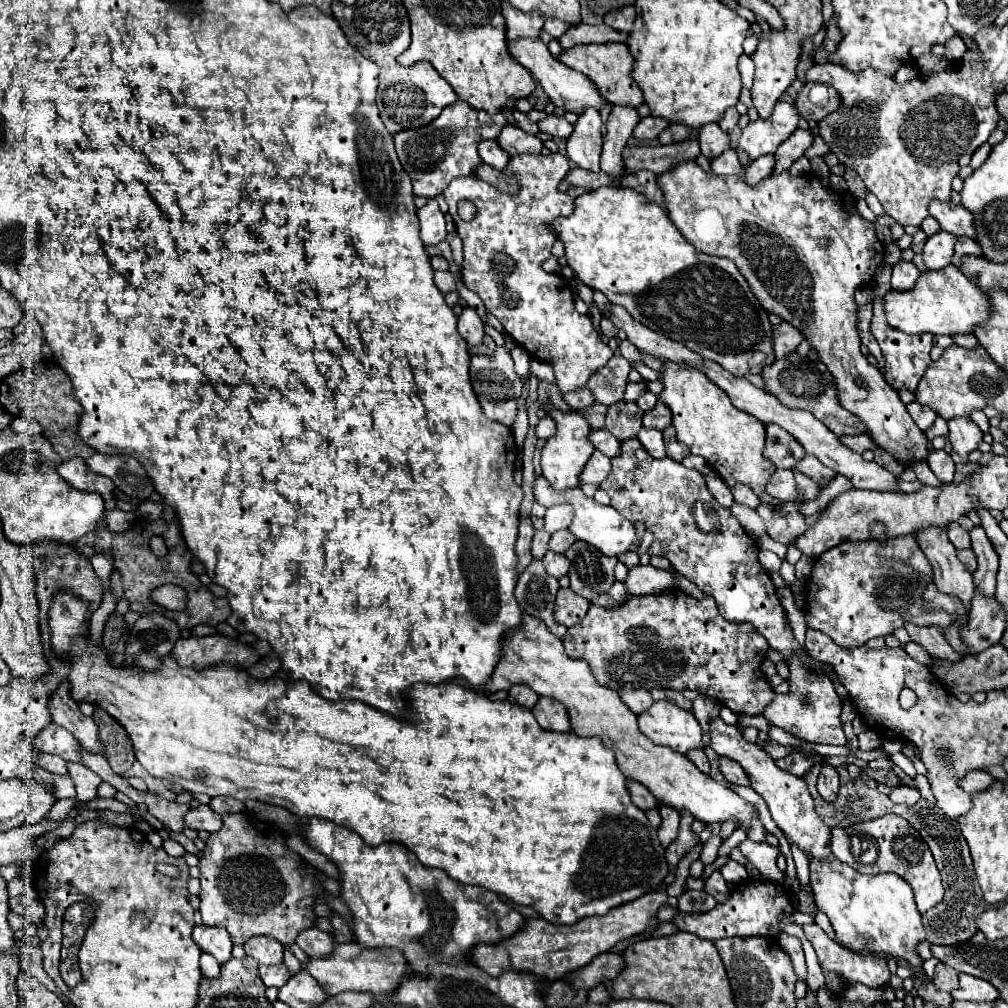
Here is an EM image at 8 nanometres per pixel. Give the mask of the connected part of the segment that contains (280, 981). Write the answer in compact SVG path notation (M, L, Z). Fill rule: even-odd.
M279 963L277 967L265 967L265 965L259 965L259 977L261 981L265 983L265 987L281 987L287 983L287 979L291 977L285 969L283 963Z

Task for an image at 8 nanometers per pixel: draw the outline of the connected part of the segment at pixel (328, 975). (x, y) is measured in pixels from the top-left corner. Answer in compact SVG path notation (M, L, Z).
M357 943L335 945L331 955L327 957L309 957L303 963L303 971L307 971L319 985L327 991L327 995L337 995L343 991L359 991L359 993L375 993L389 995L399 985L401 977L407 971L405 957L397 949L363 949Z

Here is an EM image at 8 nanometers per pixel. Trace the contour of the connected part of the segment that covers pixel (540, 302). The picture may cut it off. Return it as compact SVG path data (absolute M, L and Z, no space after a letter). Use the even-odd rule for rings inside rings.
M523 153L509 157L503 169L507 179L517 181L519 193L505 193L475 175L453 179L443 193L463 241L463 283L483 299L487 311L501 321L503 329L521 349L553 365L557 387L563 393L583 387L589 375L603 367L613 355L609 345L603 343L601 335L593 329L591 319L577 313L569 281L541 267L543 261L551 257L551 247L557 239L549 225L561 215L571 215L575 209L573 199L557 191L557 185L569 169L569 161L561 153ZM459 201L471 201L477 207L471 221L459 217Z

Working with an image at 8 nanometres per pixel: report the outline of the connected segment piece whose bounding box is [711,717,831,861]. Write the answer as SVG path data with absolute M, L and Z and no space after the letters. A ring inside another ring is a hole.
M719 717L711 721L711 749L723 757L735 759L747 771L751 787L765 799L773 821L785 833L789 843L797 845L813 859L825 861L831 857L831 829L825 825L823 819L819 819L815 811L815 801L807 789L807 783L801 777L789 775L789 771L779 769L761 745L747 743L735 725L725 725Z

